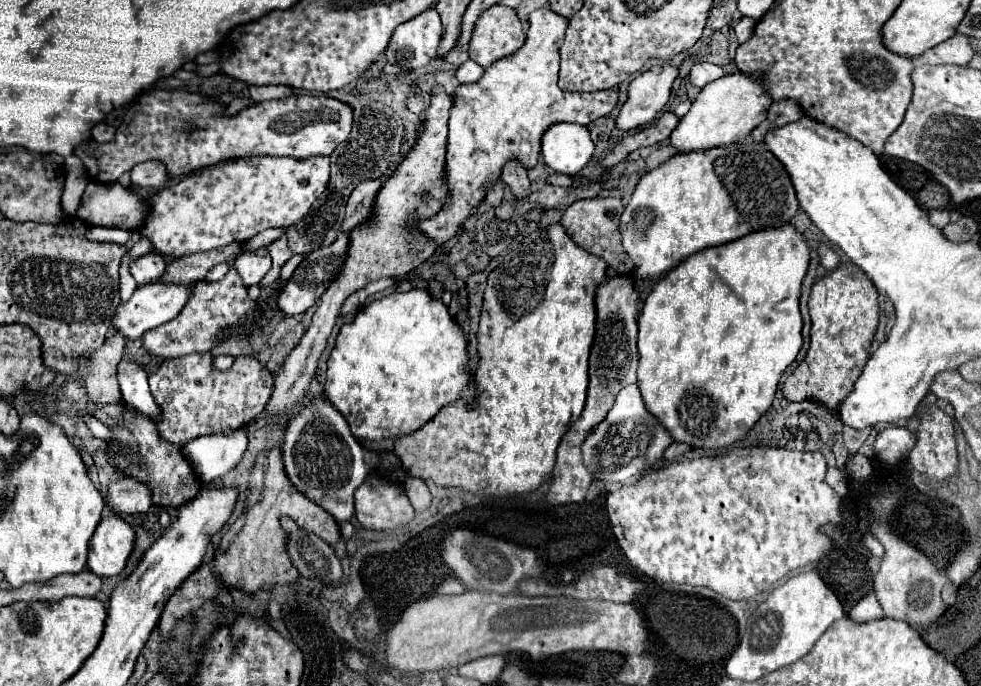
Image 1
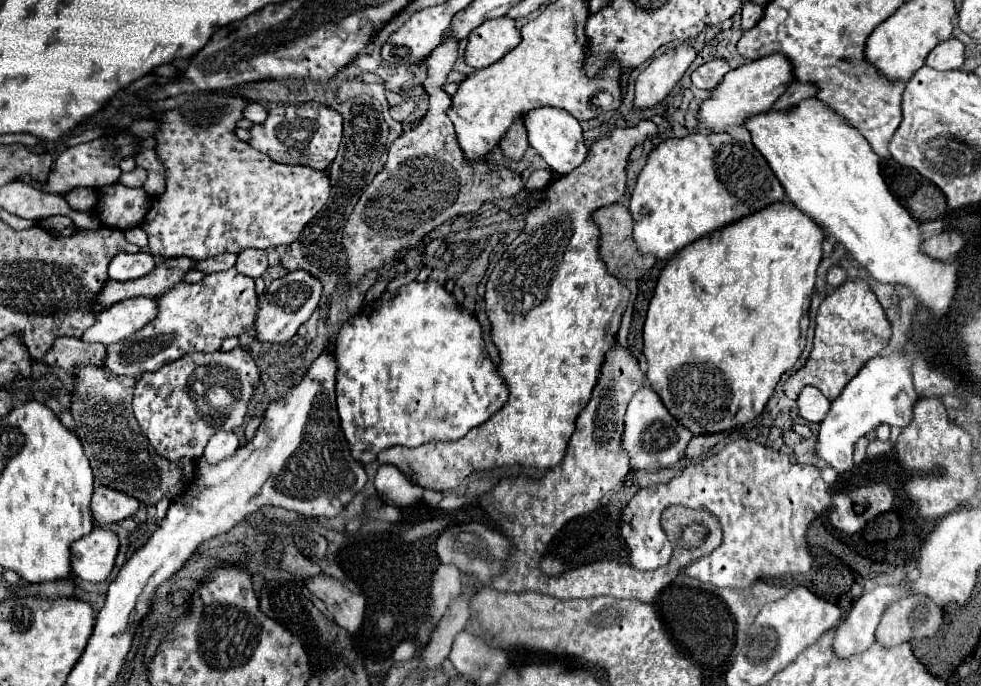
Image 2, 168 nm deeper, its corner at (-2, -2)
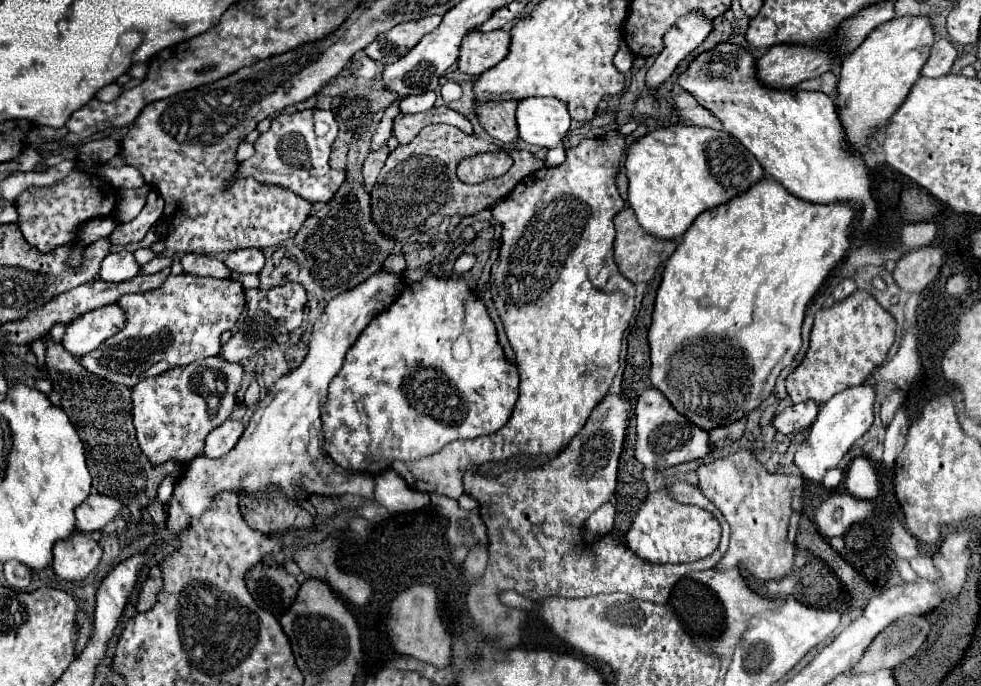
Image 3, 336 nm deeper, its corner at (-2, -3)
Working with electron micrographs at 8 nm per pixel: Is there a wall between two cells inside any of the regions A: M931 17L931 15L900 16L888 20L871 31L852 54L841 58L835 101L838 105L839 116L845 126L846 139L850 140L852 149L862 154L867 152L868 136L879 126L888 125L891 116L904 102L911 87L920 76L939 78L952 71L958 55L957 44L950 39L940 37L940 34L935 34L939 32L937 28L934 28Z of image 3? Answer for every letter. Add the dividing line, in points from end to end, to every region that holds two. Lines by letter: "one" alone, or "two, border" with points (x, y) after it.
A: two, border (940, 37), (930, 47), (929, 55), (922, 65), (922, 74)

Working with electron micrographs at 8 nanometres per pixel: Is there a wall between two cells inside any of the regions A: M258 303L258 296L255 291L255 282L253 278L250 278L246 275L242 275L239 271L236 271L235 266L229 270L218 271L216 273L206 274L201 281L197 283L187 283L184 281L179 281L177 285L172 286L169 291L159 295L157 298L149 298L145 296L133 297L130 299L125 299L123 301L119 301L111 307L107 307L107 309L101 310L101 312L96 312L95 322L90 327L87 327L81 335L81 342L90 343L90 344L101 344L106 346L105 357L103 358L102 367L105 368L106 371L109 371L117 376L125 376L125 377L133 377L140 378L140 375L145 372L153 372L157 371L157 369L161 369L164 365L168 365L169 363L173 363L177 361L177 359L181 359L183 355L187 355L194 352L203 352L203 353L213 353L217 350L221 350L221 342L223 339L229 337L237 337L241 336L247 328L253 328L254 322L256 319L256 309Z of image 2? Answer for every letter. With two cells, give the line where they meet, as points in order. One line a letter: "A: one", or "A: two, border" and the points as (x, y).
A: two, border (156, 298), (157, 311), (151, 322), (147, 322), (118, 342), (106, 346)

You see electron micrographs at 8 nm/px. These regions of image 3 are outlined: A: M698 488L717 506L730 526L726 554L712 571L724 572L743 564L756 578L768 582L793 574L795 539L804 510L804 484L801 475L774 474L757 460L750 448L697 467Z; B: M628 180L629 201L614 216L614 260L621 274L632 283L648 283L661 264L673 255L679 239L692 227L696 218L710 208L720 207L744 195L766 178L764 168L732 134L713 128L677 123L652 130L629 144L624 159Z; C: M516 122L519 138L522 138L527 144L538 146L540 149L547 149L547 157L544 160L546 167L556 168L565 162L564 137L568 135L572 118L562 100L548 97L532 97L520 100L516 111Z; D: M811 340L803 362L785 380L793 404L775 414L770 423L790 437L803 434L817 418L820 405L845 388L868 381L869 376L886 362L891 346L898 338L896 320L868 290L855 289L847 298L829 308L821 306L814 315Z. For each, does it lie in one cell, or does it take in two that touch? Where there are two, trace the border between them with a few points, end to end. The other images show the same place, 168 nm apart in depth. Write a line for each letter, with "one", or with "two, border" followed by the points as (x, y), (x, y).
A: one
B: two, border (627, 206), (632, 210), (640, 228), (647, 235), (662, 239), (679, 238)
C: one
D: two, border (793, 403), (804, 399), (813, 399), (820, 404)

